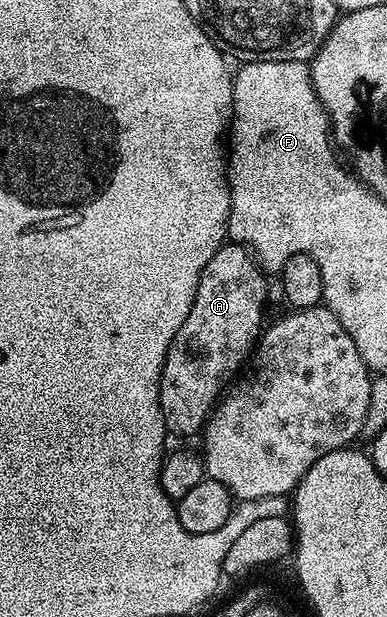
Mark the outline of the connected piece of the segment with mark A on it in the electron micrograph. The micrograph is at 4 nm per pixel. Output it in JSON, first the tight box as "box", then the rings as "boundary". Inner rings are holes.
{"box":[159,242,269,436],"boundary":[[[226,242],[211,257],[211,261],[207,261],[199,277],[199,289],[195,293],[195,301],[189,307],[187,321],[179,325],[179,333],[175,333],[167,349],[161,374],[159,401],[165,429],[170,436],[193,435],[196,431],[198,434],[204,428],[223,392],[230,386],[231,380],[246,366],[263,330],[261,318],[265,315],[265,298],[269,295],[269,287],[265,284],[265,279],[267,279],[266,272],[261,270],[249,248],[239,243]]]}

